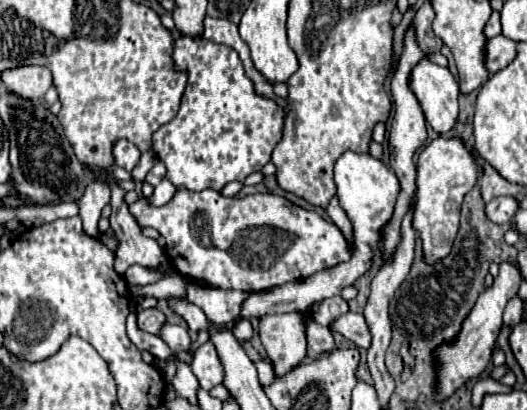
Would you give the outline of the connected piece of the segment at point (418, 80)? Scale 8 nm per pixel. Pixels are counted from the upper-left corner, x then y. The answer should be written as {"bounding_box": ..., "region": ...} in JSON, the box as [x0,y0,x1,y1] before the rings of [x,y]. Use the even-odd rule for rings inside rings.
{"bounding_box":[413,59,459,135],"region":[[[423,59],[413,69],[413,93],[417,95],[427,123],[433,131],[445,135],[453,129],[459,115],[459,83],[447,67]]]}

